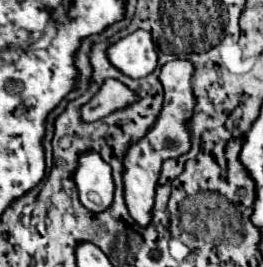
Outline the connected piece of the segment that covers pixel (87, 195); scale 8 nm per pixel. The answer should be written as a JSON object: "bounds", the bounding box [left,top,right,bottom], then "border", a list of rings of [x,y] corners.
{"bounds":[75,149,115,213],"border":[[[93,149],[79,153],[75,169],[75,185],[81,203],[93,213],[105,211],[113,201],[115,185],[111,177],[111,167]]]}

